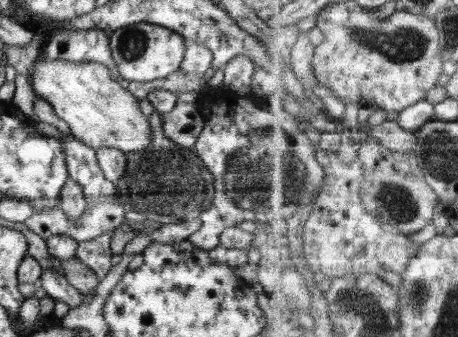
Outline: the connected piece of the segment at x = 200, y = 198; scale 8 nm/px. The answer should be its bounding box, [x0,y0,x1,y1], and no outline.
[114,112,215,229]

